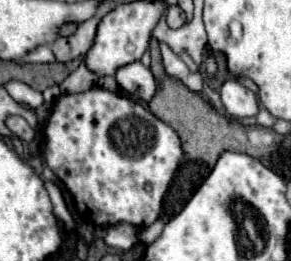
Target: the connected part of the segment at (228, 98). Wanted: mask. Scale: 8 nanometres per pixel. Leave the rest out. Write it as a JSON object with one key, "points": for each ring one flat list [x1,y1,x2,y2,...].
{"points":[[229,79,221,87,221,101,229,115,233,117,255,117,259,113,259,101,253,91]]}

